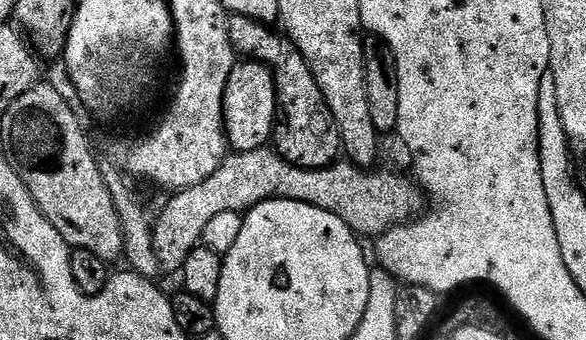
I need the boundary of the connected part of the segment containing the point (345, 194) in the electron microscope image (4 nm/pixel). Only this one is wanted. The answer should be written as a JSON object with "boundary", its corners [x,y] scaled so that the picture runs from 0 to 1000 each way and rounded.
{"boundary":[[[452,435],[433,447],[396,447],[384,465],[382,479],[365,506],[365,518],[352,518],[345,541],[331,541],[331,553],[302,559],[294,582],[273,618],[273,632],[263,641],[259,691],[263,694],[263,741],[270,741],[270,776],[275,797],[304,800],[317,776],[317,753],[338,721],[343,721],[348,674],[365,635],[377,624],[422,624],[456,582],[486,582],[509,588],[515,600],[536,600],[536,612],[549,612],[577,647],[584,647],[609,694],[657,688],[667,665],[686,665],[701,653],[725,615],[727,582],[715,544],[701,521],[688,524],[683,512],[640,512],[635,494],[616,494],[601,485],[592,471],[575,471],[556,494],[515,494],[495,482],[469,438]]]}

